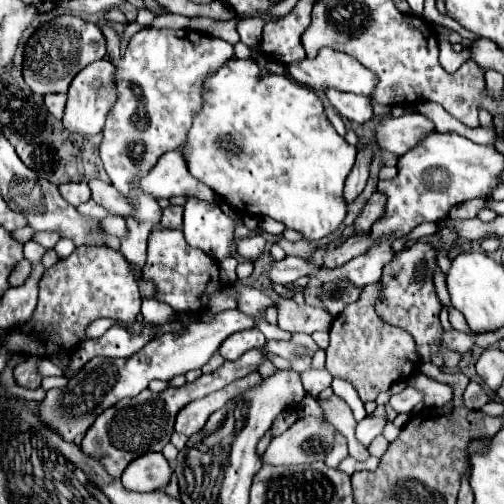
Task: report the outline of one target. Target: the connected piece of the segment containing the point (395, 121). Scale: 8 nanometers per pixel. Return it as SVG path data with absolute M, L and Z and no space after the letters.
M403 114L399 118L395 116L383 116L383 120L375 126L375 144L387 152L393 152L397 156L403 156L407 150L411 150L423 134L431 132L433 124L417 114Z

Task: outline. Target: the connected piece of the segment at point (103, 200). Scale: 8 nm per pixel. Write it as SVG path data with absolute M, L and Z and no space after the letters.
M91 180L89 188L93 194L91 198L105 210L109 210L121 218L129 218L129 214L133 214L133 204L129 202L129 198L125 198L121 192L117 192L111 184L101 182L101 180Z

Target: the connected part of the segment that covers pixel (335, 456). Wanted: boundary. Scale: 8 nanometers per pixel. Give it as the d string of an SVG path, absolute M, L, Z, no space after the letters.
M337 434L337 442L335 442L331 454L325 458L325 464L331 466L331 468L337 468L337 464L339 464L345 456L347 456L347 440L345 440L341 434Z

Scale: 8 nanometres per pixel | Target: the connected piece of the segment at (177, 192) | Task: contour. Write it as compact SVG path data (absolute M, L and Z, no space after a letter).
M179 150L163 154L153 166L153 170L145 178L141 178L139 186L141 190L145 190L145 194L153 196L155 200L173 196L197 196L209 204L217 204L215 192L207 190L205 184L191 178Z

